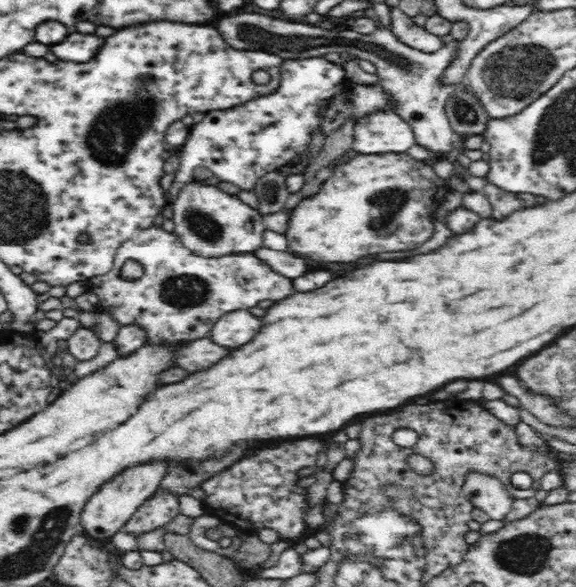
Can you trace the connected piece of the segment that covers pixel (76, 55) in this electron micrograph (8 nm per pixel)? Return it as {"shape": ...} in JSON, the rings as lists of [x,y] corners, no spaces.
{"shape":[[[70,34],[64,42],[60,42],[58,46],[52,46],[54,56],[58,56],[60,60],[66,62],[88,62],[94,58],[96,50],[100,48],[100,42],[104,42],[104,38],[94,36],[94,34]]]}

